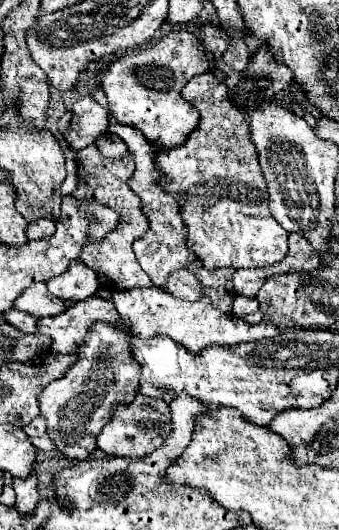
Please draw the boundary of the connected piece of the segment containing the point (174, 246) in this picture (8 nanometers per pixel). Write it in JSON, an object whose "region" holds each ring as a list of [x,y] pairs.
{"region":[[[111,121],[109,131],[119,135],[129,151],[135,155],[135,173],[129,179],[129,187],[133,189],[133,193],[137,193],[137,197],[143,201],[143,213],[149,219],[149,231],[133,243],[133,253],[141,265],[141,269],[151,277],[153,285],[157,289],[165,287],[165,281],[169,279],[169,273],[183,269],[187,263],[195,261],[197,257],[189,251],[187,243],[185,243],[185,223],[179,215],[179,205],[173,197],[169,197],[167,193],[163,193],[163,189],[159,189],[157,179],[159,179],[159,171],[153,165],[153,147],[149,145],[149,141],[143,137],[143,133],[139,133],[137,129],[125,129],[123,125],[117,125],[115,121]]]}

